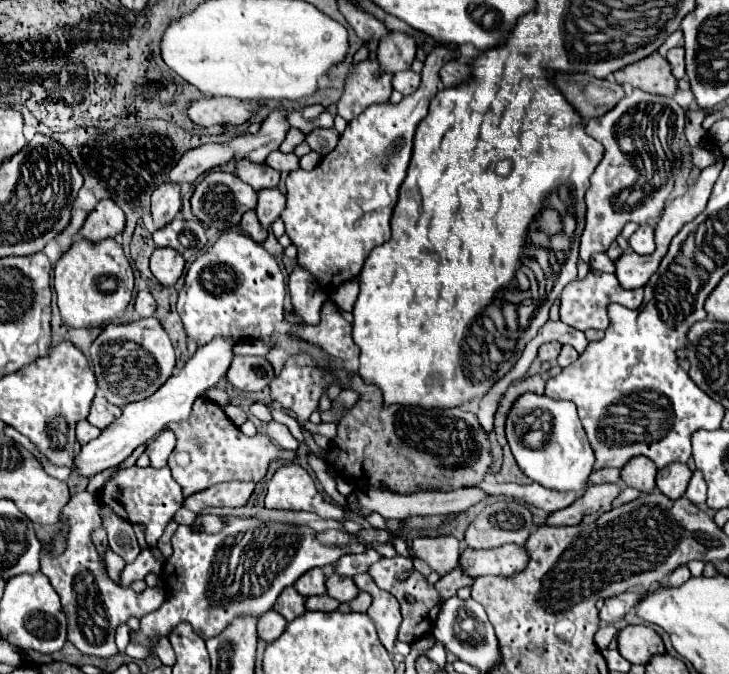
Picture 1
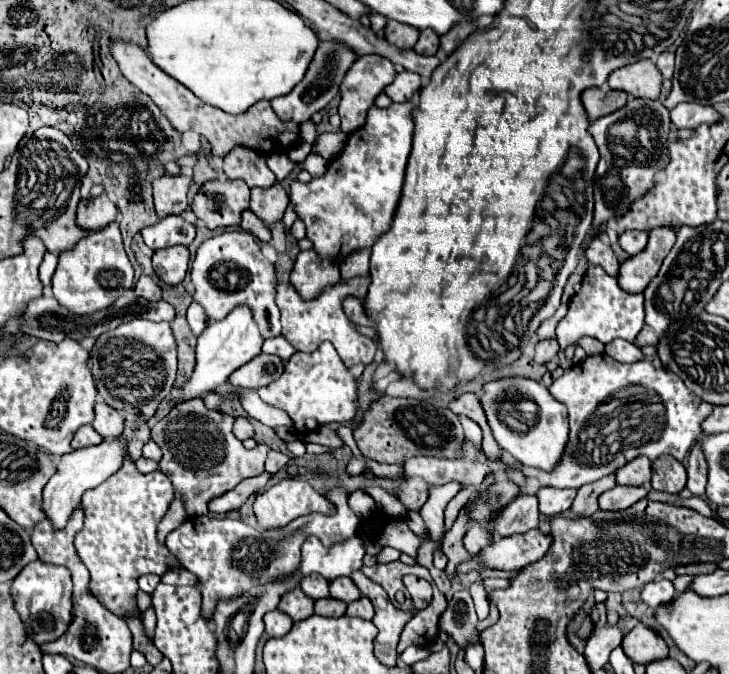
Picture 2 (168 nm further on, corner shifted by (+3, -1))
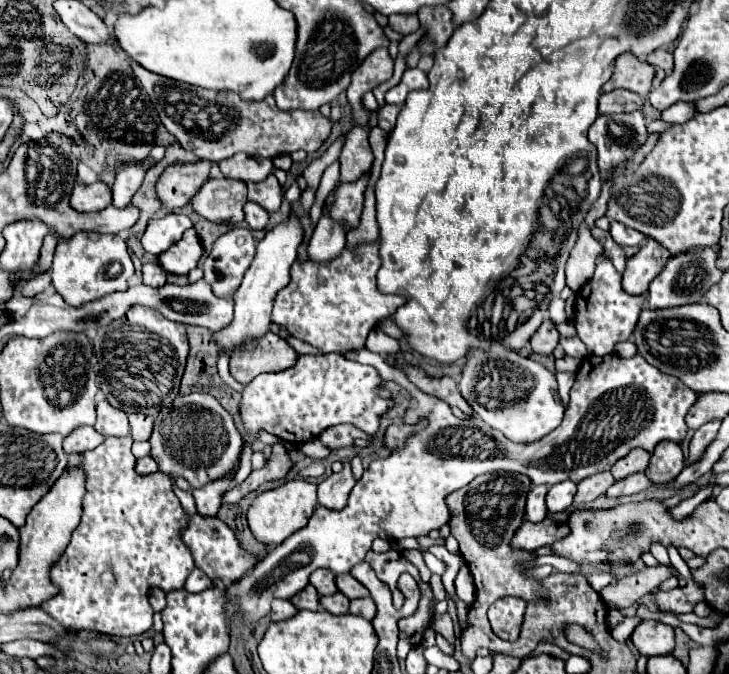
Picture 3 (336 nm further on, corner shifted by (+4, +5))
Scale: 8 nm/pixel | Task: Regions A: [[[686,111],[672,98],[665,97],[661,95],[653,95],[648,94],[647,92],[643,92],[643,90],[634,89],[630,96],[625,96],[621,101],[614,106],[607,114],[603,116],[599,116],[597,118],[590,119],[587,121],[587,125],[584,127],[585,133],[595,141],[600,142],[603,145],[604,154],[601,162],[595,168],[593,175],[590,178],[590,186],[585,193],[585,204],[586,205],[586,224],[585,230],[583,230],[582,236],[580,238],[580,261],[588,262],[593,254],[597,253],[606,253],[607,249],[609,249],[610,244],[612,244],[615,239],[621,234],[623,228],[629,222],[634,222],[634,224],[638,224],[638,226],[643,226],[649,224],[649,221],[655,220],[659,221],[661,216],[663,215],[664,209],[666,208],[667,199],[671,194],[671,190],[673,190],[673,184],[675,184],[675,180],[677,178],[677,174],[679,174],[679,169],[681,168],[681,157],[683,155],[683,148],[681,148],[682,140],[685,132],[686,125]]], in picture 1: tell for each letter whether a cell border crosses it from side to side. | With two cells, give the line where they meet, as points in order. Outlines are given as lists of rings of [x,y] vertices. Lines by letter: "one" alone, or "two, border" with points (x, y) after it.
A: one

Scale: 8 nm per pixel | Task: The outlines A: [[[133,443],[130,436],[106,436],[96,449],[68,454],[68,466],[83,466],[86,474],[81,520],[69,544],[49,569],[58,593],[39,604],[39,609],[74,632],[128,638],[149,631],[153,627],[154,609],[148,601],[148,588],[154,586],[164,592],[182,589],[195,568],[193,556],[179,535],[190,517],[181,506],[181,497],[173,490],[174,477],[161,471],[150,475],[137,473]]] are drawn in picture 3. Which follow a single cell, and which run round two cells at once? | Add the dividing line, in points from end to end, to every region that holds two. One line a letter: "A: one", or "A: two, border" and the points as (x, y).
A: one

